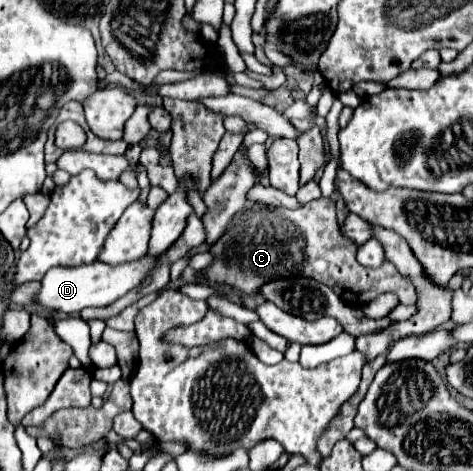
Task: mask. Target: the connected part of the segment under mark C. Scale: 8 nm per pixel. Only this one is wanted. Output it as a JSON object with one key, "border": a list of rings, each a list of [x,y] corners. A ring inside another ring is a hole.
{"border":[[[317,199],[295,211],[253,205],[251,209],[239,211],[225,235],[213,245],[211,253],[215,261],[203,271],[203,277],[209,283],[231,285],[247,295],[255,295],[261,283],[267,283],[269,279],[307,275],[321,283],[329,283],[329,287],[333,287],[337,295],[343,295],[343,301],[349,305],[367,305],[381,293],[395,293],[402,305],[415,304],[413,285],[407,279],[401,279],[399,271],[389,261],[379,269],[363,267],[355,259],[353,241],[341,239],[337,227],[335,205],[327,199]]]}

